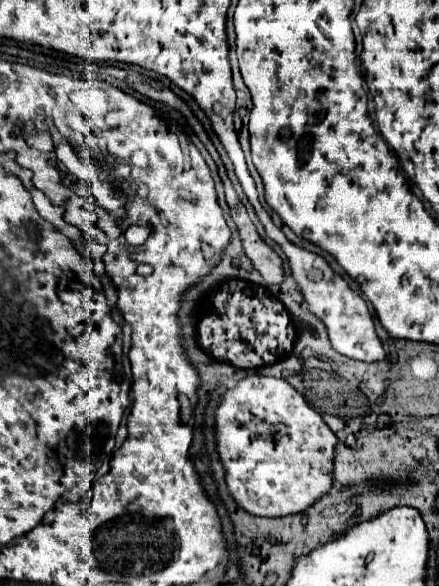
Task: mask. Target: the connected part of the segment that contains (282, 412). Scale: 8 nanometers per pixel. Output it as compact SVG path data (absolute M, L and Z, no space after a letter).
M252 374L222 396L216 412L216 452L226 470L226 486L238 508L254 516L304 512L330 490L336 436L322 416L286 382Z

